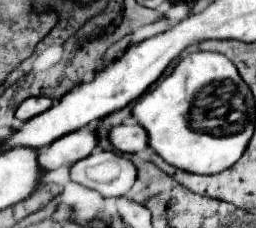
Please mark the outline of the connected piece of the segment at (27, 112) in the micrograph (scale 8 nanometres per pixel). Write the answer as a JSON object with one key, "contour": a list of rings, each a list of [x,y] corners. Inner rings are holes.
{"contour":[[[36,96],[36,98],[26,98],[18,108],[16,108],[16,118],[18,120],[28,120],[28,118],[34,118],[36,114],[48,110],[52,106],[52,100],[50,98],[44,98],[44,96]]]}

